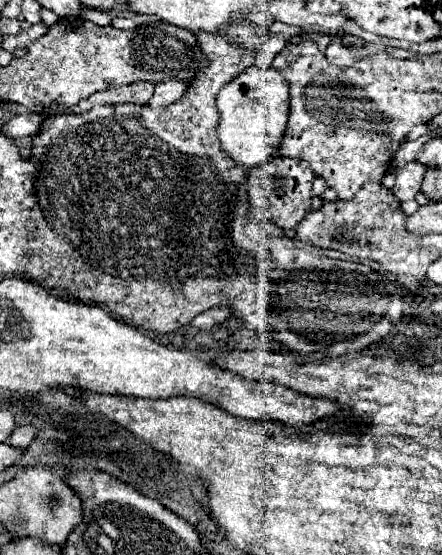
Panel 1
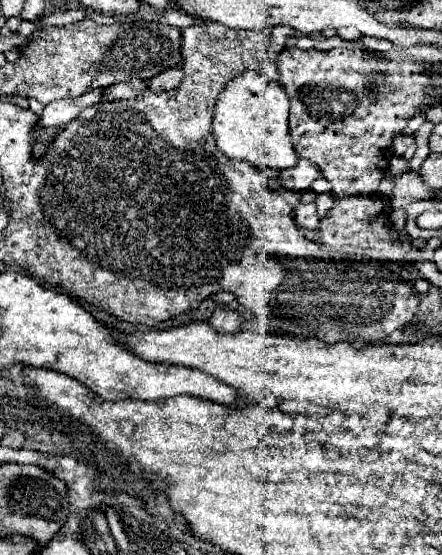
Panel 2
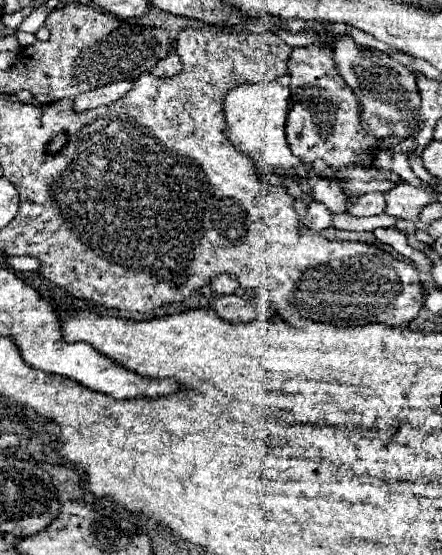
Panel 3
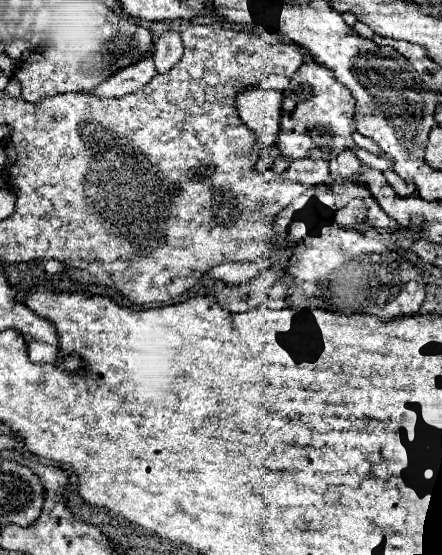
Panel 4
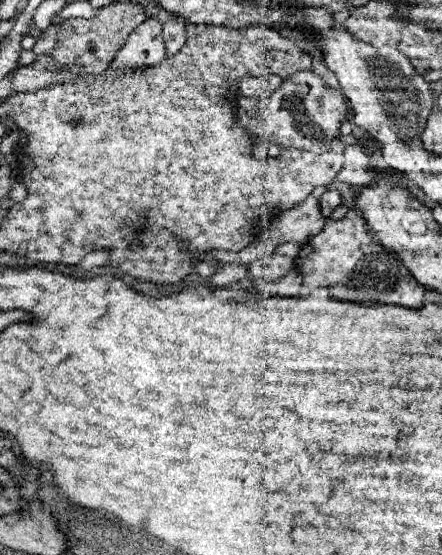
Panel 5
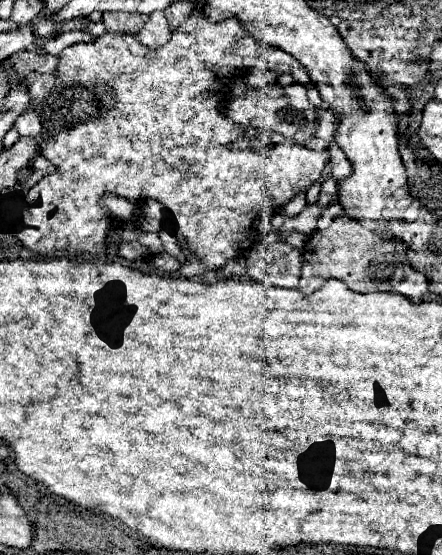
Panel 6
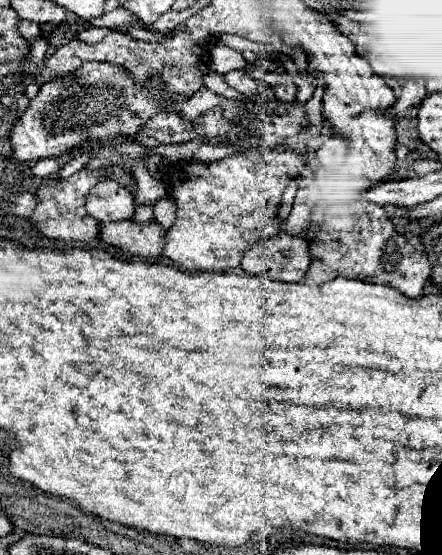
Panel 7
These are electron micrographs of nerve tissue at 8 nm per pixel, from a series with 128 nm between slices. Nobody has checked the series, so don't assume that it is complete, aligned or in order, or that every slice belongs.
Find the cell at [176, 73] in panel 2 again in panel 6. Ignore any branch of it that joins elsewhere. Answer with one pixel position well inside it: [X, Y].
[178, 13]

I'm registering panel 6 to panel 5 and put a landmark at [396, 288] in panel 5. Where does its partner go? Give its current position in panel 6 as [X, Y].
[396, 288]

